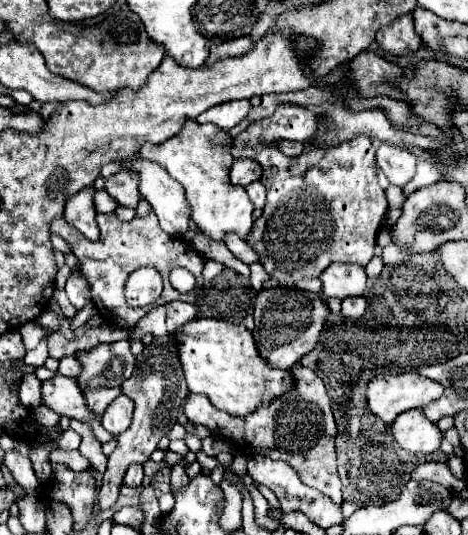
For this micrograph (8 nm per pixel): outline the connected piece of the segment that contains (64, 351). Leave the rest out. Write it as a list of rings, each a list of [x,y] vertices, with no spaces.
[[[55,332],[55,334],[49,338],[49,354],[51,354],[51,356],[57,356],[57,358],[61,358],[61,356],[73,356],[77,350],[79,350],[79,348],[75,346],[75,342],[65,340],[65,336],[59,334],[59,332]]]

